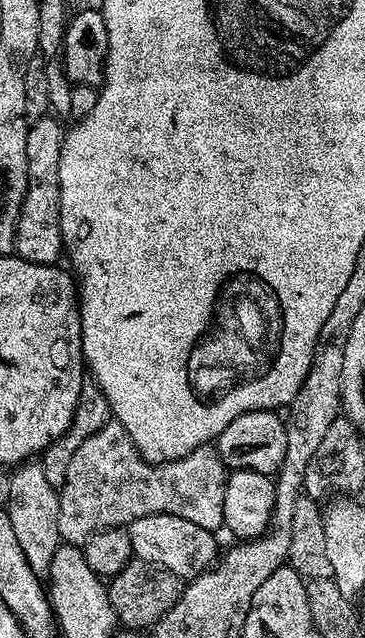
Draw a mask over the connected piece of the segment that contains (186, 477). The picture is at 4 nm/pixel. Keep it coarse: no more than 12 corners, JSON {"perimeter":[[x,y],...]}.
{"perimeter":[[115,418],[59,488],[58,534],[174,514],[224,528],[228,472],[212,444],[140,456]]}

